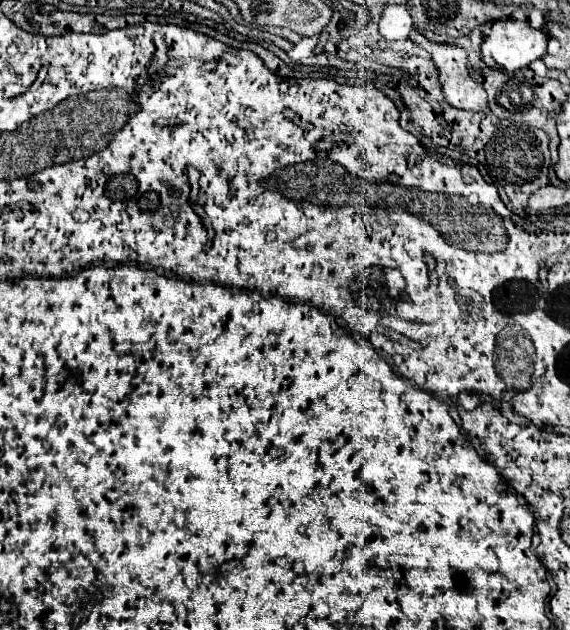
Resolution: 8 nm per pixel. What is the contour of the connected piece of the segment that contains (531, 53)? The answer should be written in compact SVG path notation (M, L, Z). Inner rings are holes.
M506 19L506 21L494 21L490 35L482 43L482 59L492 69L504 69L504 71L516 71L522 67L528 67L532 61L546 55L548 45L548 33L544 29L530 27L530 21L518 21L518 19Z

